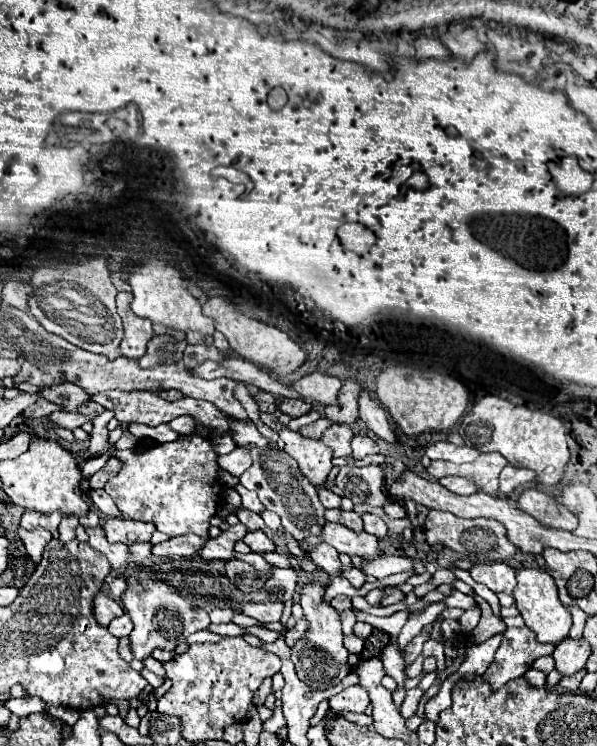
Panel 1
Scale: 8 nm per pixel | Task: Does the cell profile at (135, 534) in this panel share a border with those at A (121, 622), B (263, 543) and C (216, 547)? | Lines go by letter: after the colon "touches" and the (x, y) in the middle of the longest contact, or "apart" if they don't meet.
A: apart
B: apart
C: apart

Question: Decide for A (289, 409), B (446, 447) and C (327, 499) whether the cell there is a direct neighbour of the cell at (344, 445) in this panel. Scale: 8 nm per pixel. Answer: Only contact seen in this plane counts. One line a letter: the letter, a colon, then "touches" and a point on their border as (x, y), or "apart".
A: apart
B: apart
C: apart

